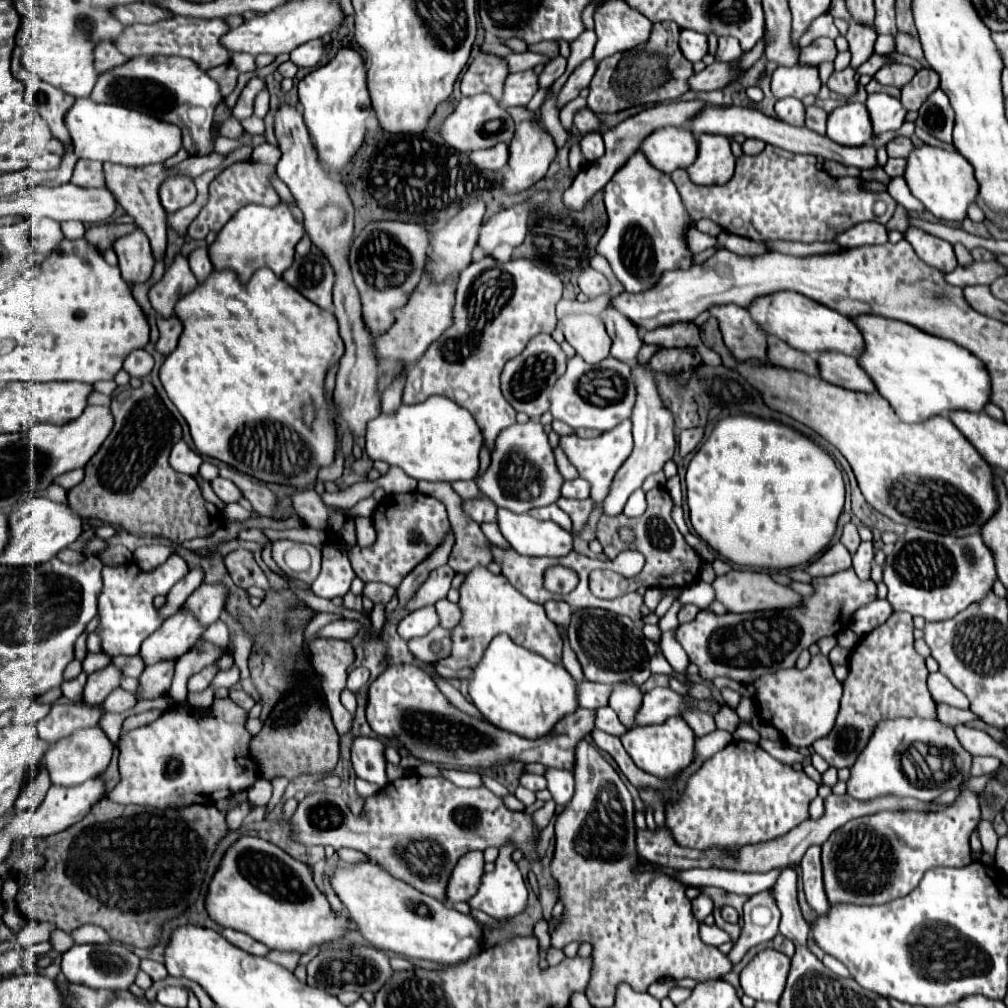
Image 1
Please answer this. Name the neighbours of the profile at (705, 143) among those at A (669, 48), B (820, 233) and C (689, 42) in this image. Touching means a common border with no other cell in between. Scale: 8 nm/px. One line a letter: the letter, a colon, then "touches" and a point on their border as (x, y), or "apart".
A: apart
B: touches (711, 184)
C: apart

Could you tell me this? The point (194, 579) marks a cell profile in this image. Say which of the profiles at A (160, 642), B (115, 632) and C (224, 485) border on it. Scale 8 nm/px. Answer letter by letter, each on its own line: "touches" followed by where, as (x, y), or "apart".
A: touches (171, 614)
B: touches (177, 582)
C: apart

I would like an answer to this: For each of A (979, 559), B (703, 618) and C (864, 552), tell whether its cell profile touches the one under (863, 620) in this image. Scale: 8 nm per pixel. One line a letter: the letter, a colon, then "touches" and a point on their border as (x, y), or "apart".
A: touches (890, 604)
B: touches (858, 608)
C: apart

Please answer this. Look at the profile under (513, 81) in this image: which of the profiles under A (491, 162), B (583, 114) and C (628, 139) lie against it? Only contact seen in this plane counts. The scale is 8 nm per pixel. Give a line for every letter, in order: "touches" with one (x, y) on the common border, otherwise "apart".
A: apart
B: apart
C: apart

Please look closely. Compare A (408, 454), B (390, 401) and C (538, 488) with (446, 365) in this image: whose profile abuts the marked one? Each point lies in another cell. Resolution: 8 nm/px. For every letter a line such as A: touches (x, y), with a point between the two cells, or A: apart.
A: touches (456, 404)
B: touches (402, 388)
C: touches (500, 433)

